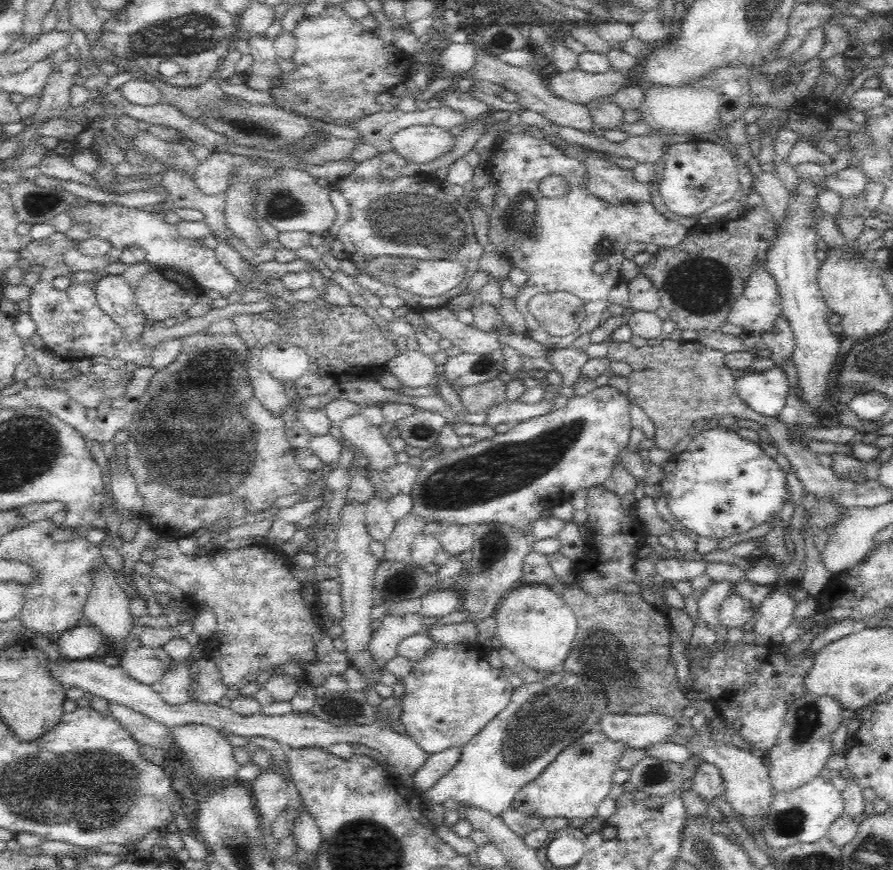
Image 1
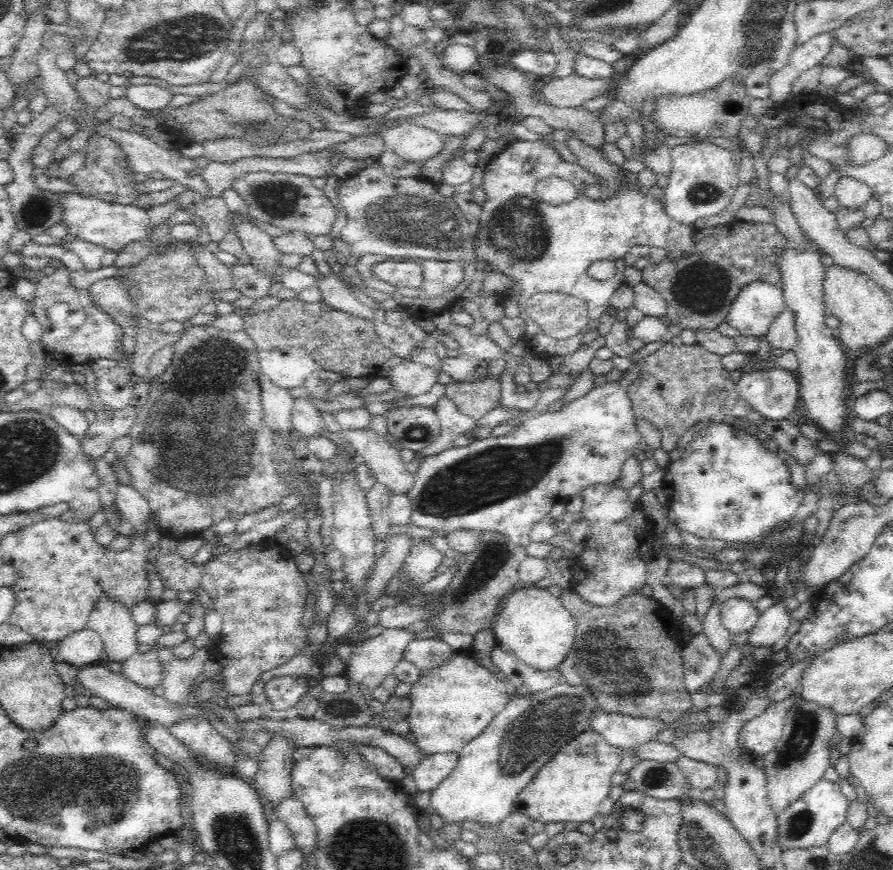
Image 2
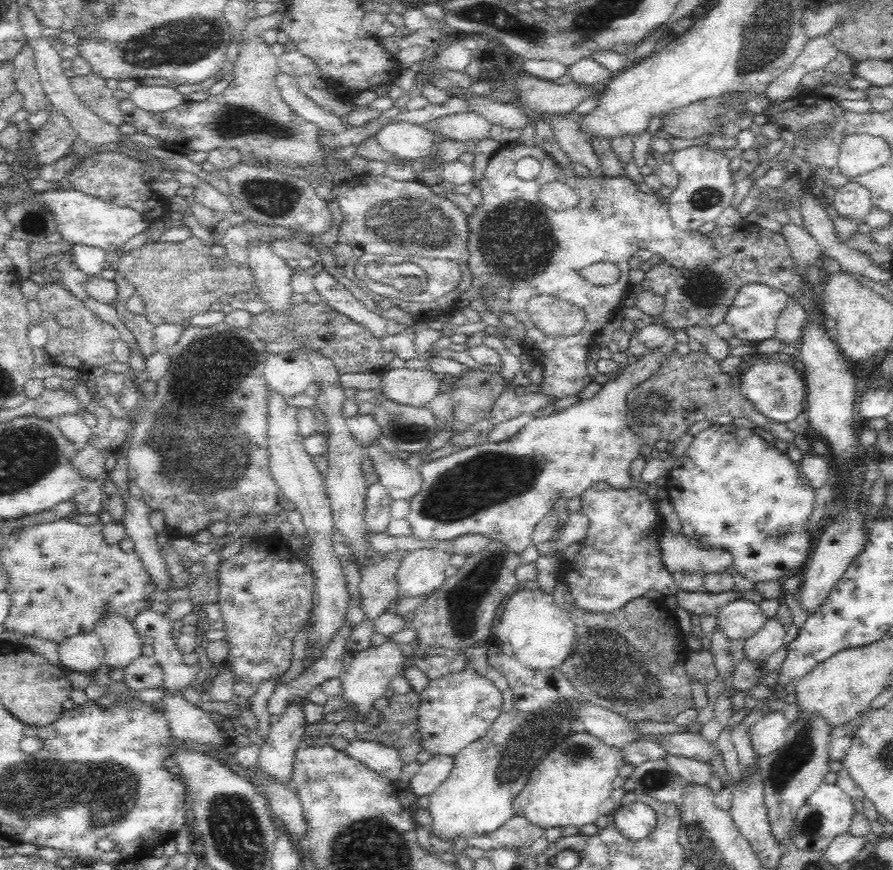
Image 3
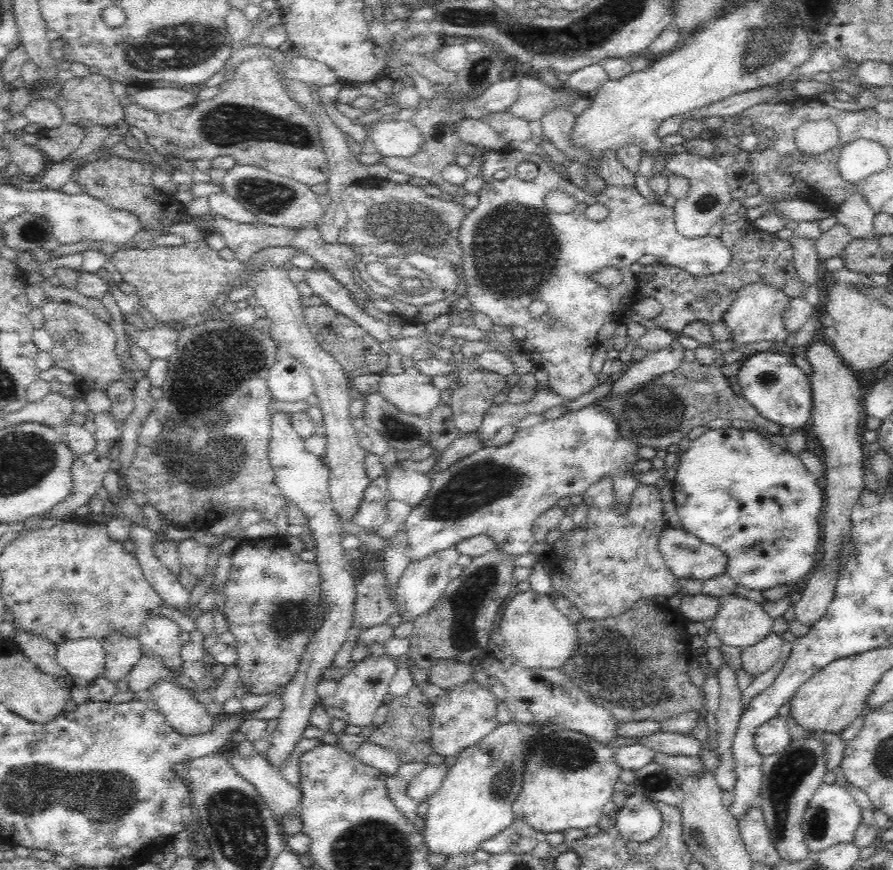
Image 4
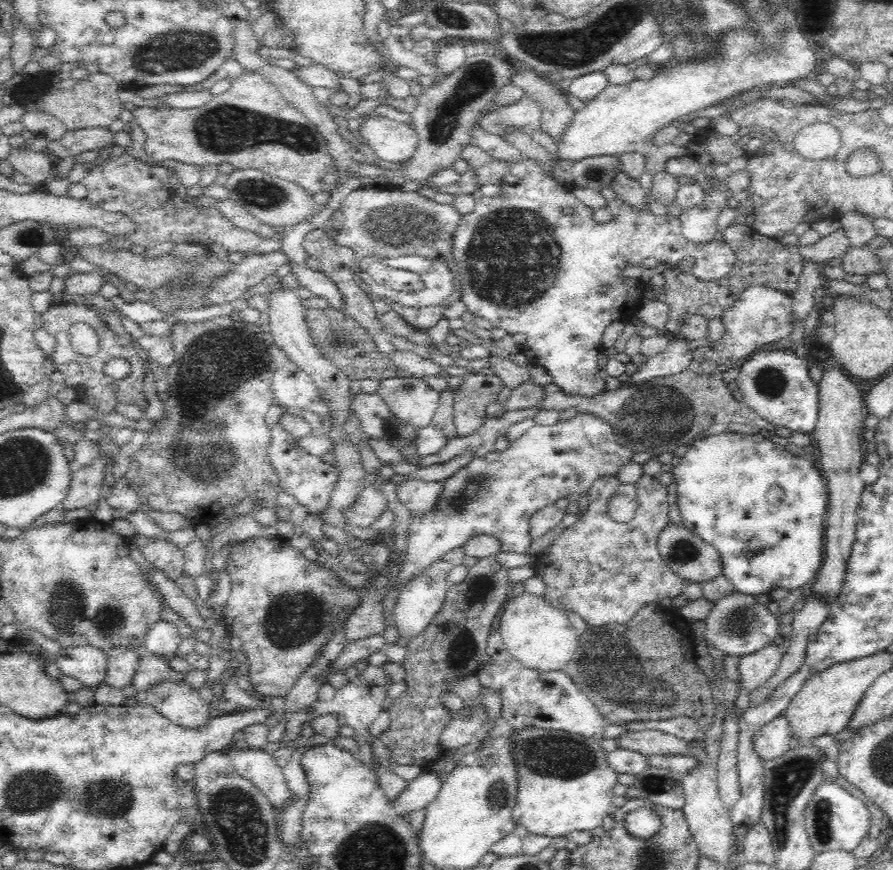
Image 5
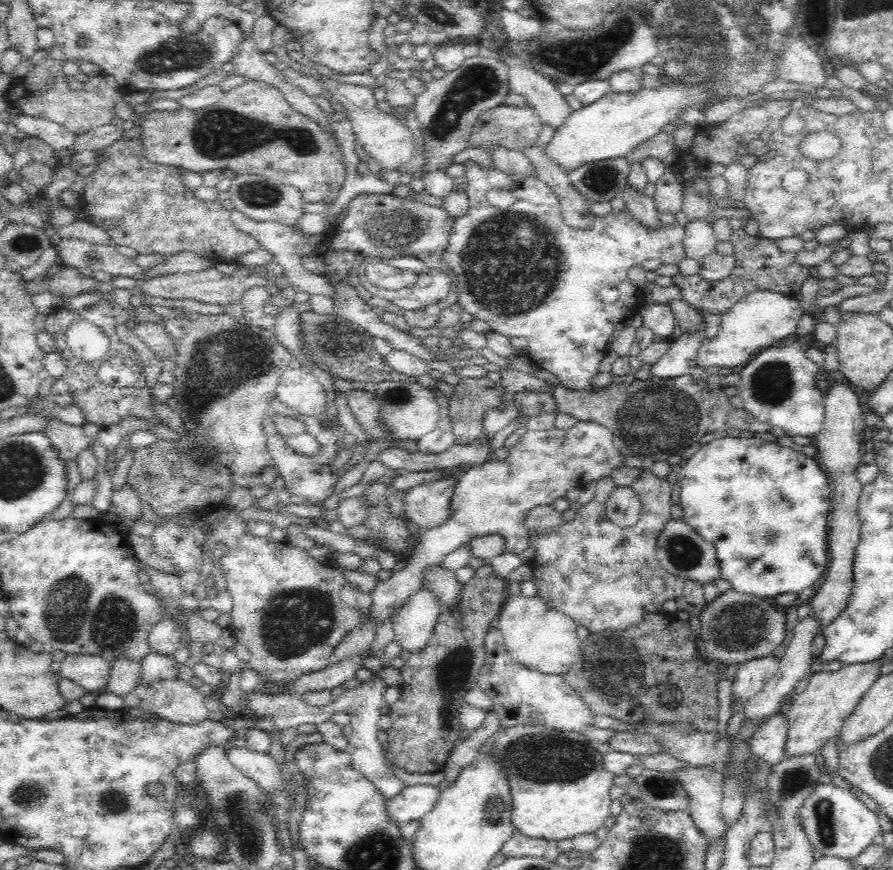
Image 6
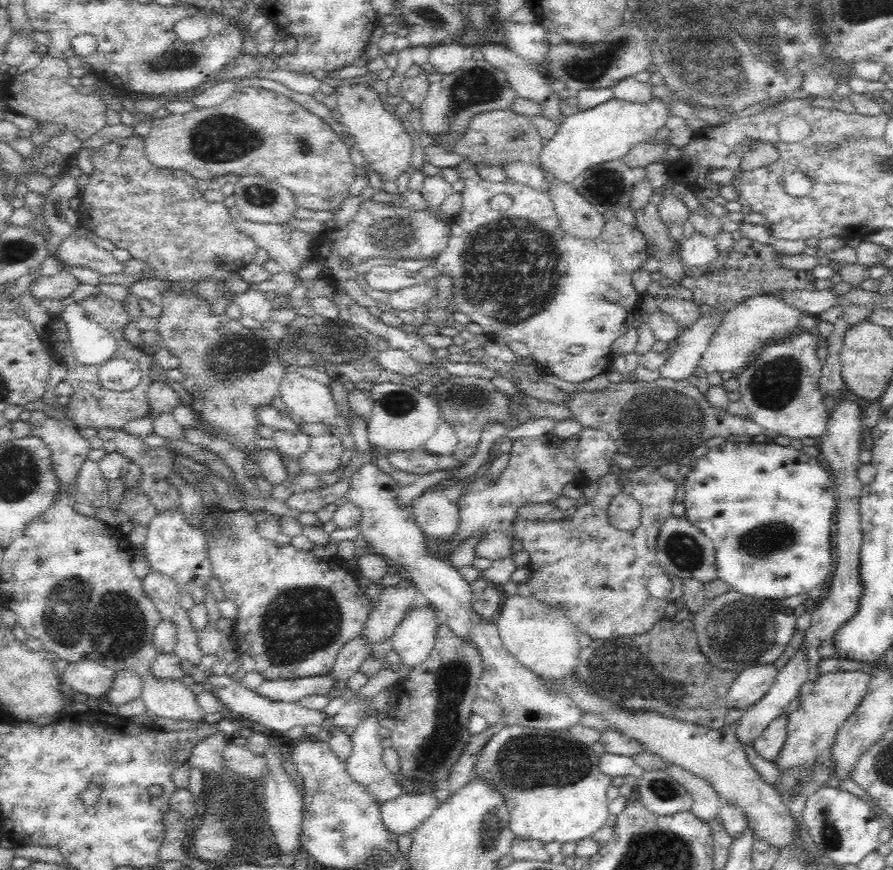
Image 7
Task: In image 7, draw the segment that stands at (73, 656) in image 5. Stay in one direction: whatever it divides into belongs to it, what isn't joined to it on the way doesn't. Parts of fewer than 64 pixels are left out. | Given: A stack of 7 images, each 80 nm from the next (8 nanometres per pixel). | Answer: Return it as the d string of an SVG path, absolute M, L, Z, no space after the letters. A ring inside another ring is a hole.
M96 660L73 661L62 672L60 682L69 686L77 696L102 700L112 688L115 672Z

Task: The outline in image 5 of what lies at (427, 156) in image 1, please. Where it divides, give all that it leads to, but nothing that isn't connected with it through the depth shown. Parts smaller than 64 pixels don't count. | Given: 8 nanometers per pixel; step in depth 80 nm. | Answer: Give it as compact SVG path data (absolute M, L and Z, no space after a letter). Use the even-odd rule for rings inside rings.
M365 116L366 120L360 125L362 141L369 145L378 159L388 163L406 162L416 153L419 136L411 122L400 123L382 116Z

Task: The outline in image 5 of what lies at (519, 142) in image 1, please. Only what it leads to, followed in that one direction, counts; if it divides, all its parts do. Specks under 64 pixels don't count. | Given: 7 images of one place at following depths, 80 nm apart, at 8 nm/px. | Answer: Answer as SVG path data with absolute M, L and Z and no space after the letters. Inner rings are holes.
M470 144L462 148L460 157L468 162L470 169L474 171L474 175L478 180L476 183L477 189L472 194L475 199L474 211L471 214L466 214L466 216L461 216L459 226L453 238L454 242L452 242L454 261L456 261L456 266L459 268L459 279L462 284L461 300L467 306L467 310L472 312L474 316L486 318L494 328L501 328L512 335L515 333L526 334L526 341L522 345L522 352L529 354L533 362L544 366L548 374L552 376L554 386L557 386L568 396L582 395L591 397L605 391L605 380L598 375L597 363L598 355L603 350L601 344L602 334L612 321L620 321L625 312L637 307L643 299L641 284L636 280L632 280L632 278L626 278L623 274L630 266L641 266L645 258L656 258L658 262L661 262L661 265L670 265L676 268L676 264L680 264L682 260L690 258L690 260L694 260L692 275L698 280L710 281L720 280L721 277L726 276L732 270L731 268L735 263L735 251L726 242L712 239L708 242L694 243L686 239L681 233L680 220L676 216L672 216L672 214L654 214L654 212L650 212L649 208L630 205L618 194L612 200L606 202L608 210L612 213L612 218L608 222L597 223L593 219L592 210L582 200L576 198L576 194L573 192L574 186L562 184L562 182L558 182L553 176L549 176L534 158L524 156L524 160L520 160L520 162L497 160L495 157L488 155L488 152ZM483 185L498 185L500 192L496 196L485 196L480 189ZM566 207L572 210L572 214L563 212L563 208Z

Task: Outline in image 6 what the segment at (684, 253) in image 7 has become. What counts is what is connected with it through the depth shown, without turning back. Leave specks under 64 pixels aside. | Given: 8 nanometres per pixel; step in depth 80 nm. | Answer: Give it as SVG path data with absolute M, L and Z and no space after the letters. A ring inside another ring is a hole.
M694 218L686 224L684 236L686 257L702 260L715 249L716 244L717 238L711 220Z

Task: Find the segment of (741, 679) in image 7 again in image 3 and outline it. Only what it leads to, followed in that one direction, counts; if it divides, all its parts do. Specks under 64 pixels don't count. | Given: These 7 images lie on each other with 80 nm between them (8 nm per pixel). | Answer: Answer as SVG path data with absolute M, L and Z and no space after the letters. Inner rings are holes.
M766 616L766 622L762 624L762 628L745 640L746 659L755 663L760 670L760 664L765 664L771 655L785 646L783 642L785 632L784 624L776 616Z

